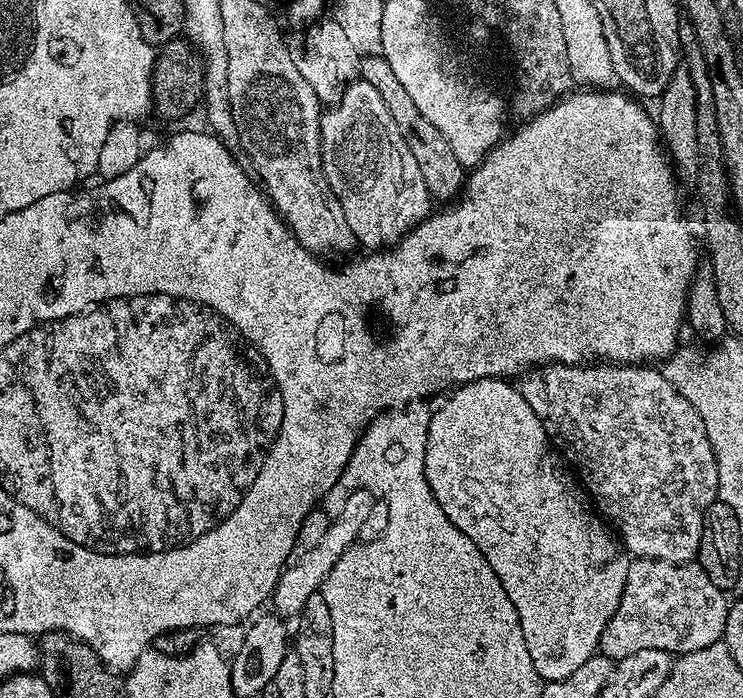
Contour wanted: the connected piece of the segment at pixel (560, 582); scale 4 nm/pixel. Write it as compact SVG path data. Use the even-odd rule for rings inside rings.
M482 378L469 384L461 384L451 394L445 395L440 404L440 409L435 409L430 418L428 437L426 438L426 482L438 498L438 506L442 506L442 514L450 518L454 526L458 526L459 532L466 534L478 550L490 562L490 570L498 574L498 582L502 582L502 590L510 594L510 602L514 602L514 610L518 610L518 622L522 626L522 638L526 638L526 650L530 650L530 662L534 662L534 670L538 670L541 681L561 680L570 678L586 658L597 655L600 645L602 630L606 628L606 622L614 618L614 610L618 610L622 590L626 586L629 553L619 539L610 531L609 525L598 515L589 495L584 491L579 480L566 467L565 461L559 452L552 446L538 414L530 410L530 402L521 394L515 383L504 378Z

